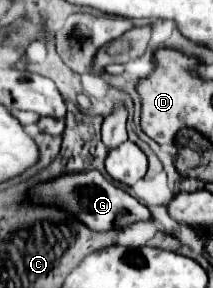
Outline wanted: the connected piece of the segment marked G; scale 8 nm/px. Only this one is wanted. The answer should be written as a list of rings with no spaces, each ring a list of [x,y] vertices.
[[[97,170],[81,172],[81,174],[65,174],[55,178],[53,182],[39,184],[31,190],[31,200],[41,204],[55,204],[59,208],[69,210],[75,218],[79,218],[83,224],[87,224],[91,230],[111,230],[111,228],[123,228],[131,222],[149,220],[149,210],[131,194],[121,190],[119,186],[107,182]]]

